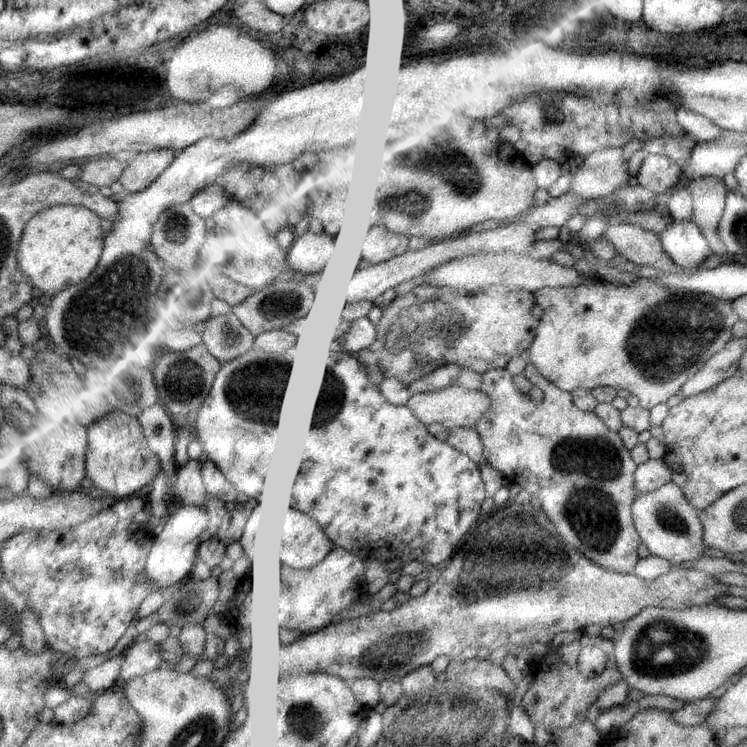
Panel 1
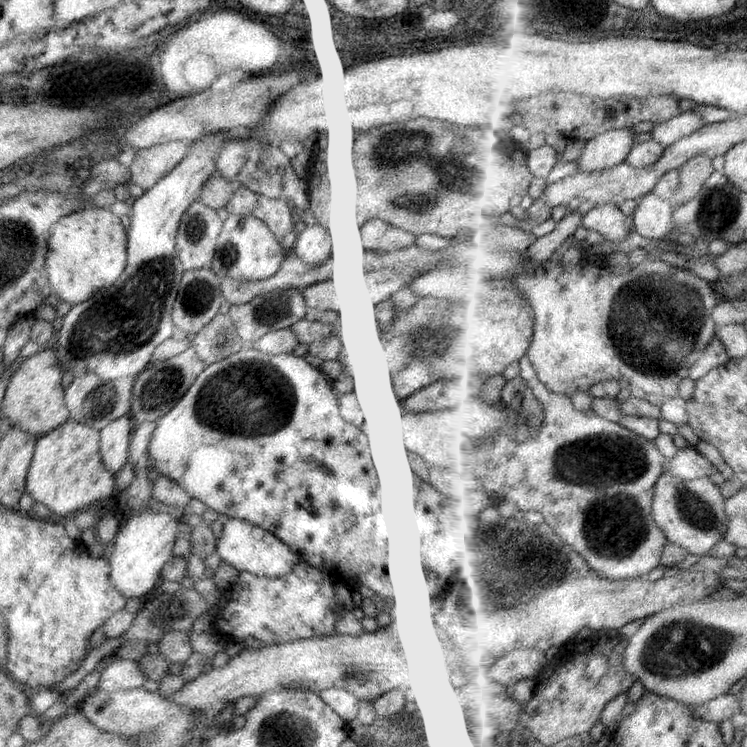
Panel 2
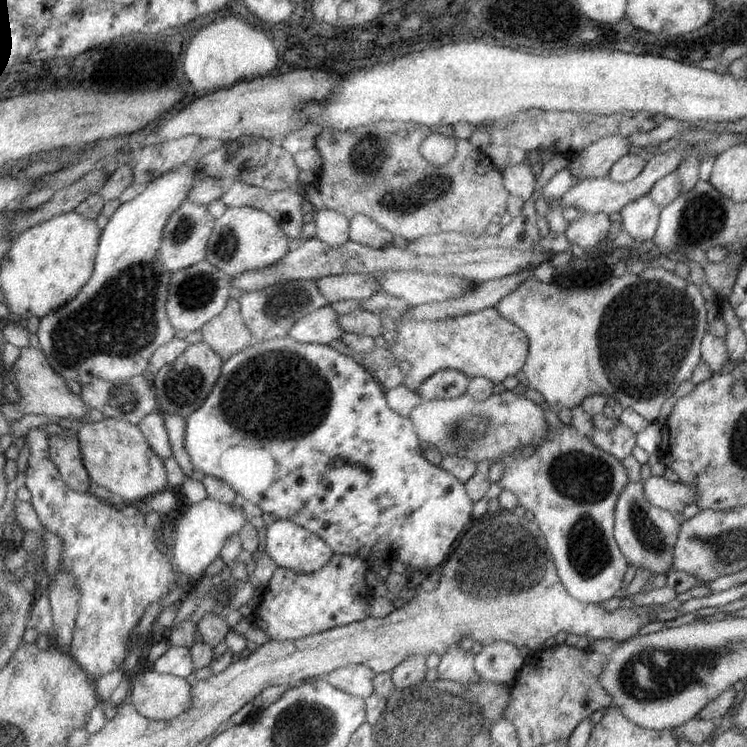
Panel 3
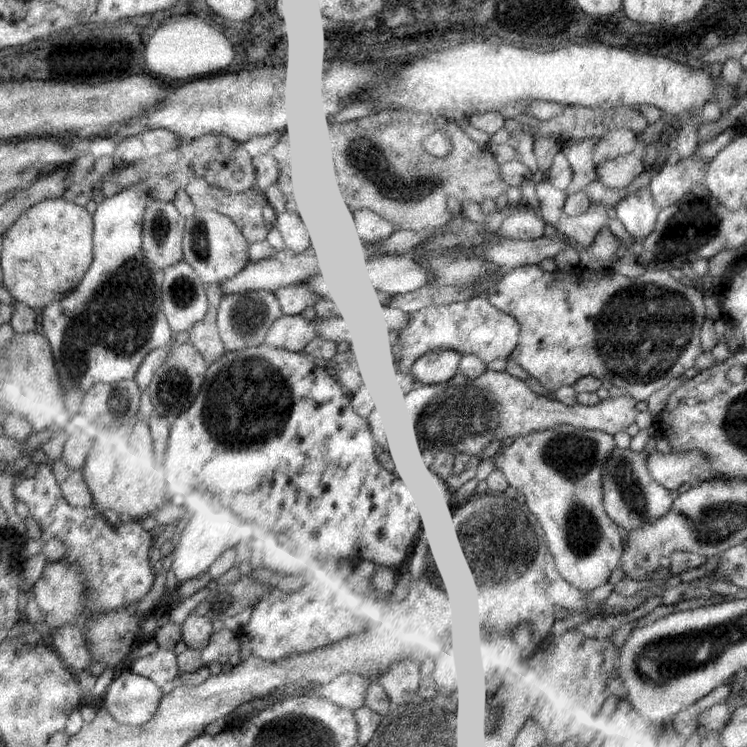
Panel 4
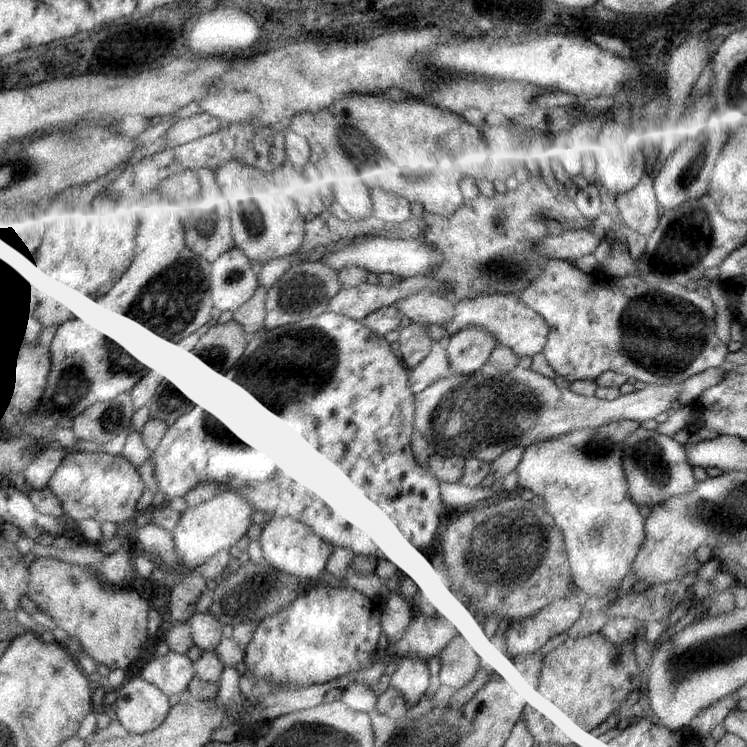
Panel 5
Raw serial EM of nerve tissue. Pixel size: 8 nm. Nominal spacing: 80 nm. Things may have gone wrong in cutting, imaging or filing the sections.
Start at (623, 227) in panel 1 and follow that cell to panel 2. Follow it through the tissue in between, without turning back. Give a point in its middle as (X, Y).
(607, 219)

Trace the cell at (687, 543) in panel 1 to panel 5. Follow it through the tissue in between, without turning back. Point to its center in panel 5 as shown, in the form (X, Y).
(655, 463)

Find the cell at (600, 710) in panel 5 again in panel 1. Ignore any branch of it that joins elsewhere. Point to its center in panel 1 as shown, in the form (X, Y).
(557, 697)

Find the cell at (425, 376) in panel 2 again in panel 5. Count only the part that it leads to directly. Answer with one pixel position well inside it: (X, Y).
(510, 320)

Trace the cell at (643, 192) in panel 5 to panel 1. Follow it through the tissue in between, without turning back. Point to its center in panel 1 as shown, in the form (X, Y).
(683, 242)

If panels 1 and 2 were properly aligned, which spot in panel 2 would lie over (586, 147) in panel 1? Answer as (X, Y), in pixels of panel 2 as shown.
(583, 133)

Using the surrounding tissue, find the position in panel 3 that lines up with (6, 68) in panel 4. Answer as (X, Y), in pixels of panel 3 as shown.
(55, 77)

